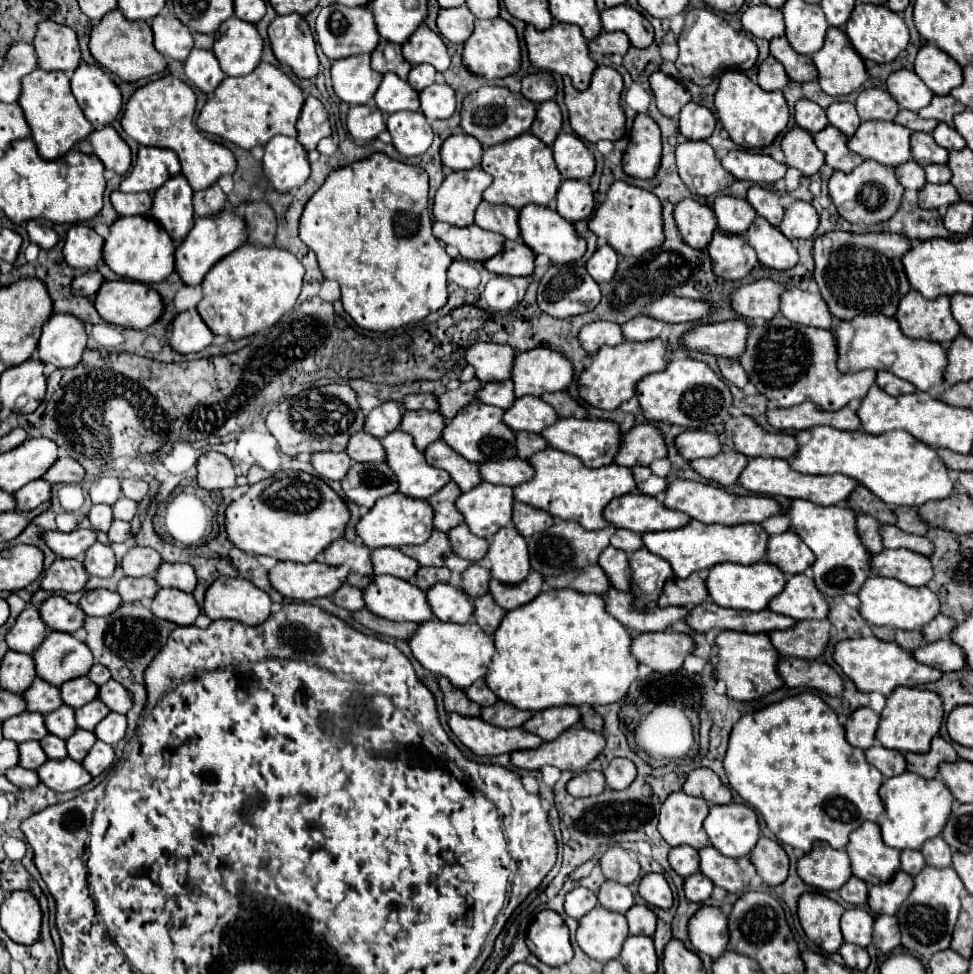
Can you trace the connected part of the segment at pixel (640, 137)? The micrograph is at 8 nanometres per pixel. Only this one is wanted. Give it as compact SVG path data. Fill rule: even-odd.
M637 114L629 146L623 154L623 170L633 178L653 178L661 164L661 132L649 114Z

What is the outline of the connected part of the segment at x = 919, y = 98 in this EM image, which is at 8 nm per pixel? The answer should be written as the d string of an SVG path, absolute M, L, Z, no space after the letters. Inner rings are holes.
M911 70L893 72L887 78L887 90L899 102L901 108L907 108L911 112L919 112L933 98L933 92Z

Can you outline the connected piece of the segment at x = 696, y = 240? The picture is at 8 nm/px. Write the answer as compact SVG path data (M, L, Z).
M683 198L675 206L675 222L683 240L691 248L699 248L699 250L707 248L717 228L715 212L707 204L701 204L693 198Z

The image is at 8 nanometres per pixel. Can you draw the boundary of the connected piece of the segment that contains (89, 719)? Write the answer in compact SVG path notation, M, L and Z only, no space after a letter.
M99 698L91 700L89 704L85 704L83 708L75 710L75 722L77 722L77 728L81 730L89 730L93 732L95 726L107 716L107 708L103 708L103 702Z

